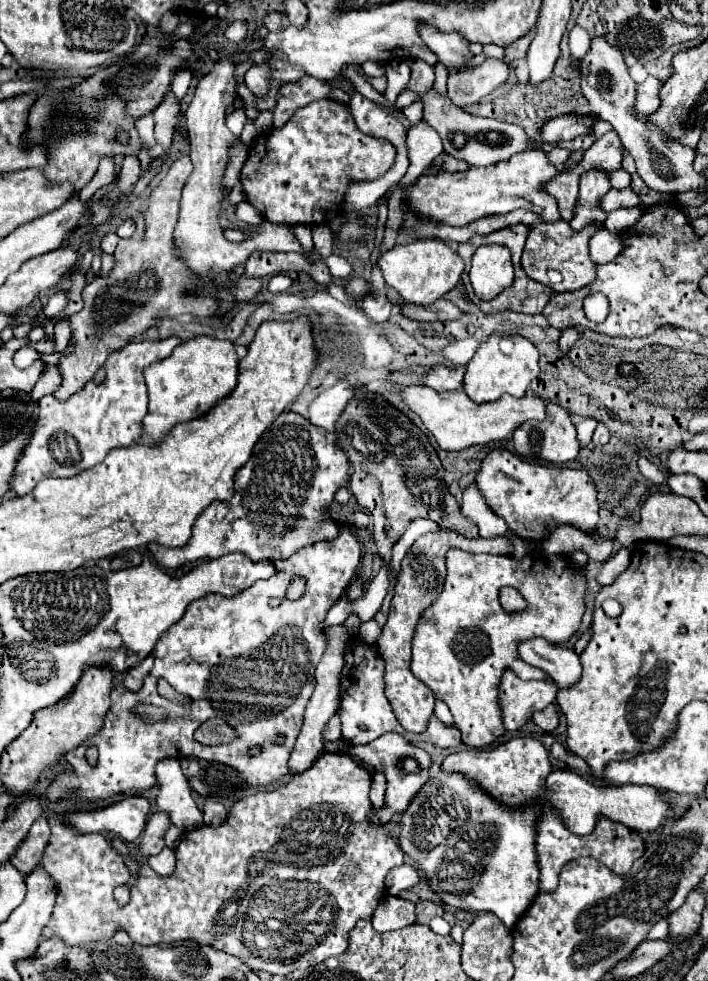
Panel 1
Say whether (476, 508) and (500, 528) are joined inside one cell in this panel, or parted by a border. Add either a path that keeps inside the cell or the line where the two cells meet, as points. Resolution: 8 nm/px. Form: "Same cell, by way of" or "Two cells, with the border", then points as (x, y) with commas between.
Same cell, by way of (487, 520)

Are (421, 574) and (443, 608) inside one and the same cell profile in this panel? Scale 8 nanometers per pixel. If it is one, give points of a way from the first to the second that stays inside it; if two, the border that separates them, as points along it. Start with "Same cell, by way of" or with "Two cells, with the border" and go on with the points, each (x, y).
Two cells, with the border (428, 686), (425, 686), (425, 683), (422, 683), (412, 673), (411, 642), (423, 612), (428, 607), (431, 607), (432, 603), (439, 597), (444, 579)

